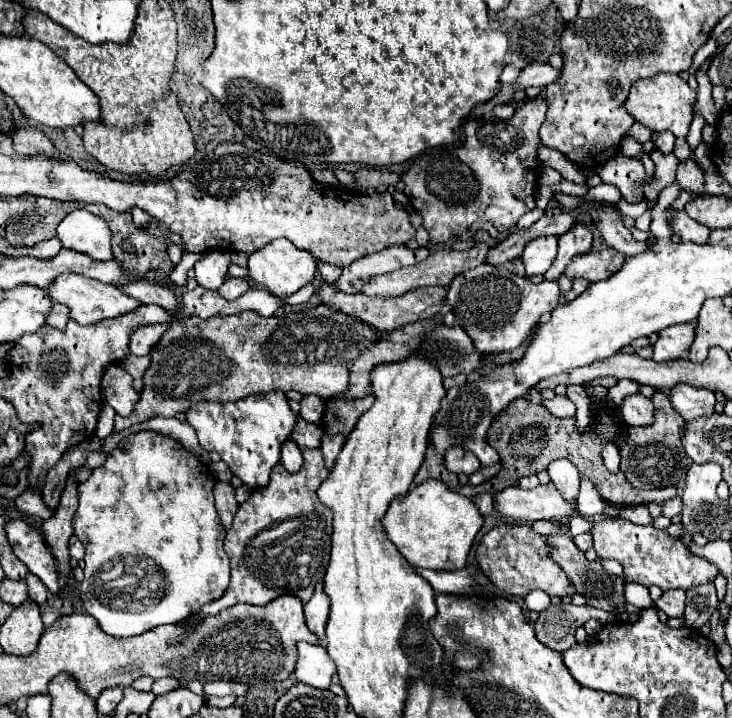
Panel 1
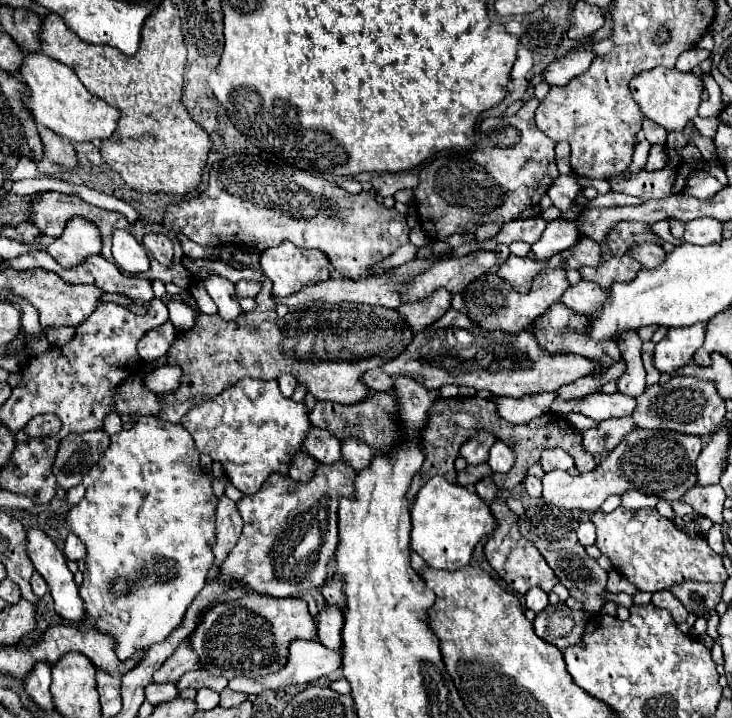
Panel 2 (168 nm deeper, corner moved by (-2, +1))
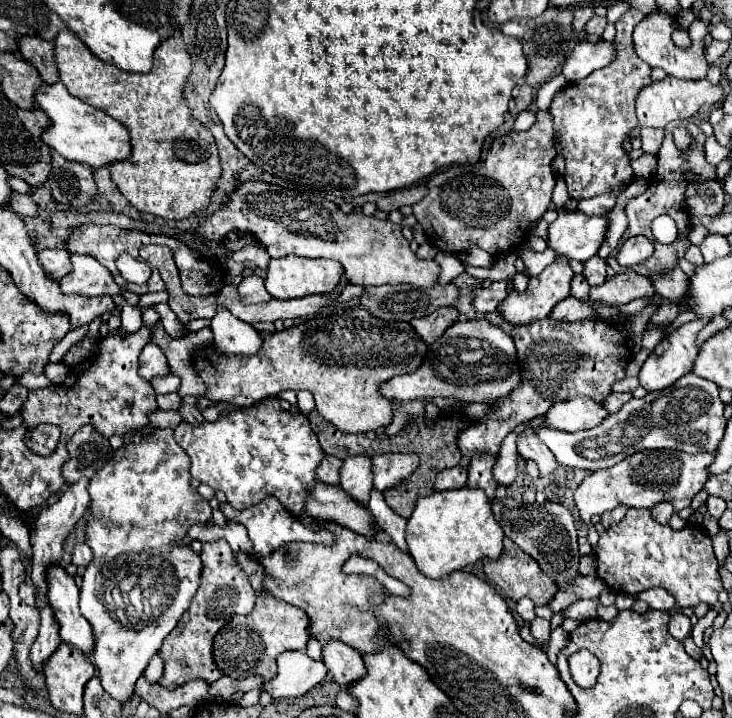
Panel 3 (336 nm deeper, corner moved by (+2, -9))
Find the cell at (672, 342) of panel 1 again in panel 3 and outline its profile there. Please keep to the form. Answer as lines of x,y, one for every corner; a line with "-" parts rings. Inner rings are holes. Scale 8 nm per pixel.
703,320
683,324
657,344
657,348
651,352
651,356
639,370
641,386
647,392
663,390
687,372
691,372
693,362
699,354
695,338
703,326
707,326
707,322

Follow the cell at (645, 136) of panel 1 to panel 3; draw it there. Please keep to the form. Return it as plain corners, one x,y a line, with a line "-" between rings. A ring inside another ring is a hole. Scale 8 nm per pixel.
641,128
641,150
645,154
657,154
661,142
663,142
663,130
653,130
653,128

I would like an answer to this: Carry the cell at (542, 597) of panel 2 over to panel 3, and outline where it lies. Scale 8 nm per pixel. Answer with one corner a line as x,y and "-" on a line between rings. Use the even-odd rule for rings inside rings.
521,598
517,602
517,614
525,620
525,622
531,622
535,618
535,604
531,602
531,598

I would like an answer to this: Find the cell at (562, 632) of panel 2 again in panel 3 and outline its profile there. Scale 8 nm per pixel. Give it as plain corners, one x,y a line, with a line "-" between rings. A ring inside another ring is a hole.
533,618
529,628
531,628
531,634
533,634
539,642
543,642
543,644
549,642
549,634
551,634
549,620
545,620
545,618

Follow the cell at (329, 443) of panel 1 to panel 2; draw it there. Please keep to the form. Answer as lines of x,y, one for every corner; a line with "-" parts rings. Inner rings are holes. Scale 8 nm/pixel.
351,436
349,440
341,442
341,458
353,468
353,470
363,470
371,458
373,458
373,448
367,446
363,440

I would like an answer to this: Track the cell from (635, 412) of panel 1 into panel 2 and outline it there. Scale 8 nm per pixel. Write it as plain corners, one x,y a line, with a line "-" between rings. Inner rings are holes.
589,394
583,400
555,400
551,404
551,412
567,416
569,412
579,412
585,414
597,422
607,420
607,418
621,418
621,416
631,416
633,408
637,408
637,400
629,394

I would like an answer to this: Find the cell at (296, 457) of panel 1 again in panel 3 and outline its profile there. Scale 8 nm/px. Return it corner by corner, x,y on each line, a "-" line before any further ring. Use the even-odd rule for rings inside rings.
317,482
311,490
311,496
305,502
305,512
309,516
337,522
361,536
375,536
379,526
375,524
373,514
367,506
357,506
349,494
339,490
339,486
329,486

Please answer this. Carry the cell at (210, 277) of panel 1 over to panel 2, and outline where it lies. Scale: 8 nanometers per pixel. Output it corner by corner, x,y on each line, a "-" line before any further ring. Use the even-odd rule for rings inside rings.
217,274
207,276
205,278
205,290
213,298
213,302
217,304
221,318
235,320
241,314
241,308
239,308
239,300
235,296
233,282
229,282
227,278
221,278

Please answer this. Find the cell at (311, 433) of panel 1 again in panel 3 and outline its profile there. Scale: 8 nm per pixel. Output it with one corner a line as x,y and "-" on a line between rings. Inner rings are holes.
325,456
323,462
317,468
317,476
319,476
319,480
323,484
337,486
337,482
339,482
339,468
341,468
341,460
331,458
331,456

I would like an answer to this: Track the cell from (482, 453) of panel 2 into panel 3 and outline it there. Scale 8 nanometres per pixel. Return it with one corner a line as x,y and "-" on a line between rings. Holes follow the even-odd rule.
543,318
515,326
511,330
511,338
517,346
521,386
511,390
509,398
487,404
487,416
461,432
459,450
465,456
475,456
481,452
497,454
503,438
515,426
545,414
555,402
575,396
589,396
595,402
603,402
609,396
613,382
625,378
625,368
631,356
625,336
619,328
615,328
615,324
605,320
579,320
571,324

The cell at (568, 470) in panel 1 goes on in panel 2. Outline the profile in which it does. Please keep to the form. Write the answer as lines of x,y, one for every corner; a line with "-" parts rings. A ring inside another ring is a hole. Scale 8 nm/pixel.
561,448
555,450
545,450
541,456
541,466
543,468
557,468
557,470
569,470
573,468
573,458
567,456

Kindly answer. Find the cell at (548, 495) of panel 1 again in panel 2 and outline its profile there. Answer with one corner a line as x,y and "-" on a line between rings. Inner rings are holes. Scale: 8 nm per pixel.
635,428
629,432
617,448
589,474
571,476
569,472
553,470
543,476
543,494
541,502
557,508
565,508
569,512
597,512
607,496
623,494
625,490
639,490
643,494
659,496
663,500
681,500
681,496
695,486
697,472
695,460
703,450
703,440
697,436
685,436
681,432
665,432
665,430
643,430

